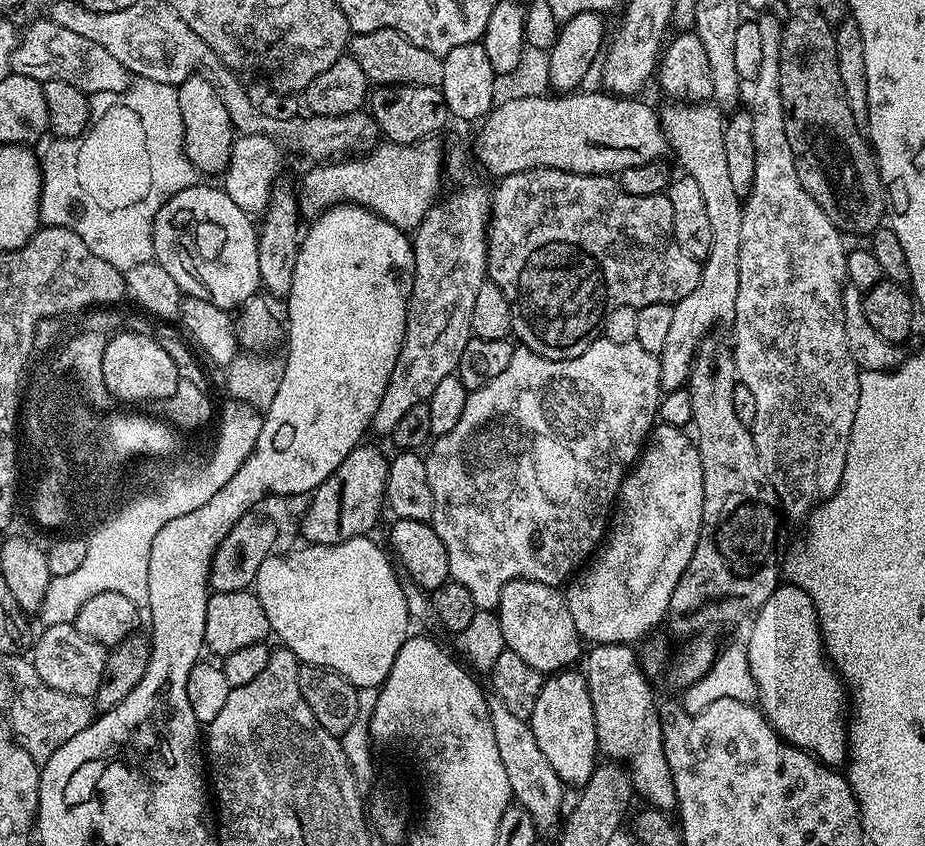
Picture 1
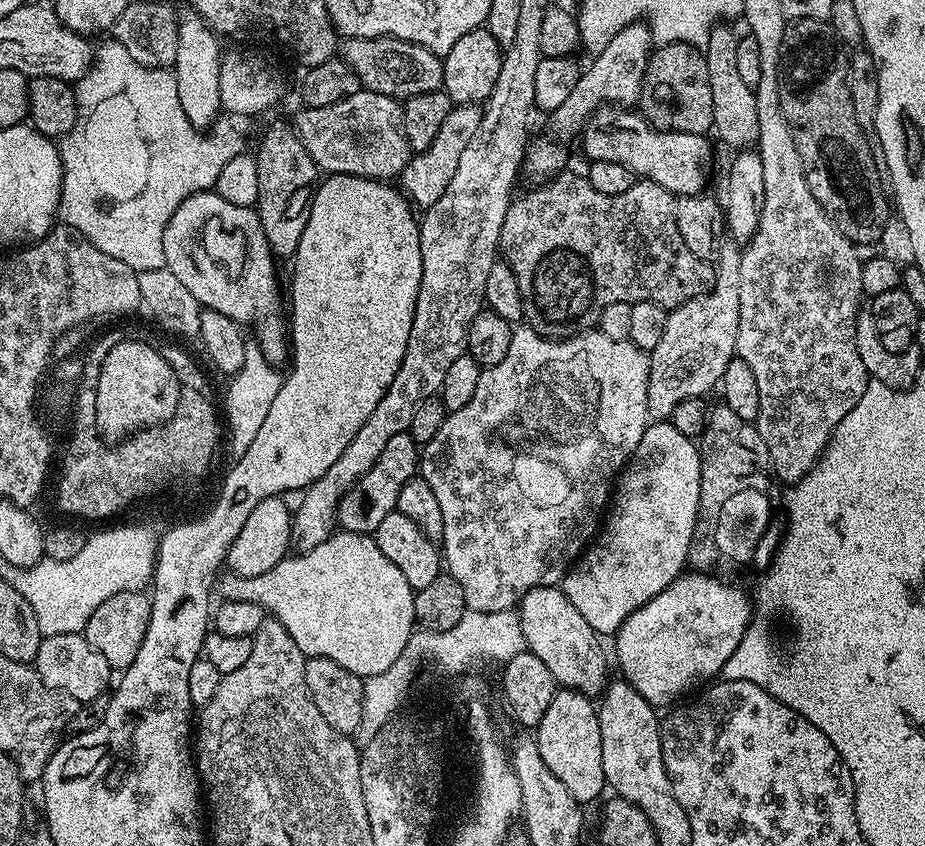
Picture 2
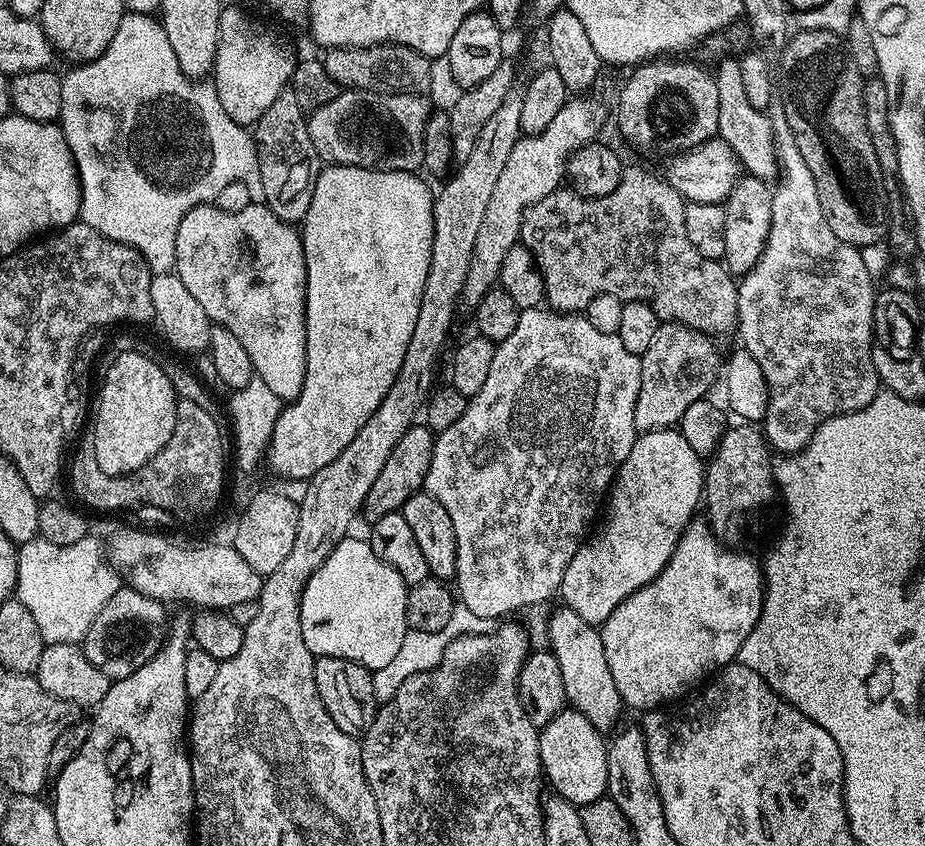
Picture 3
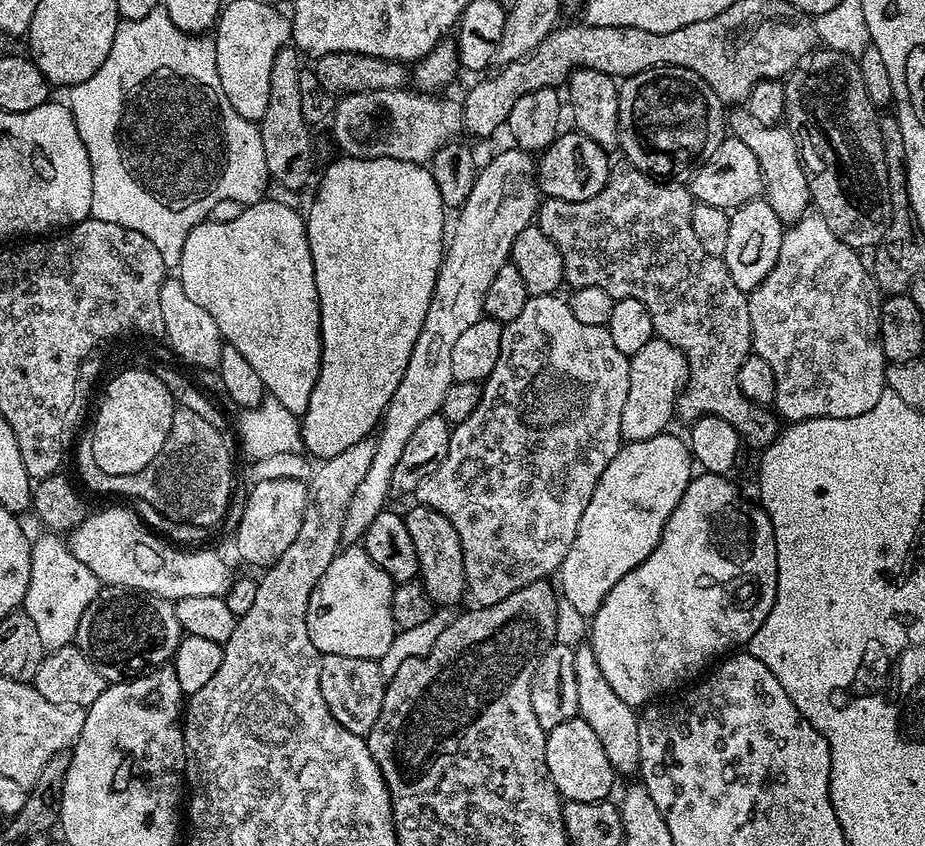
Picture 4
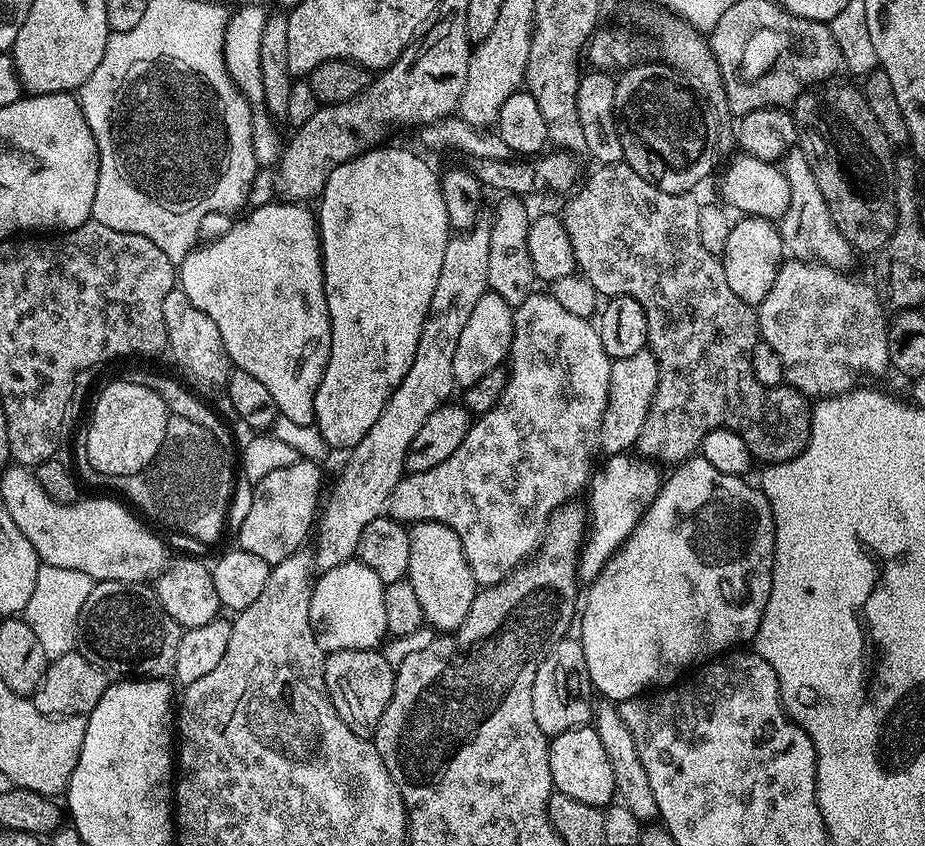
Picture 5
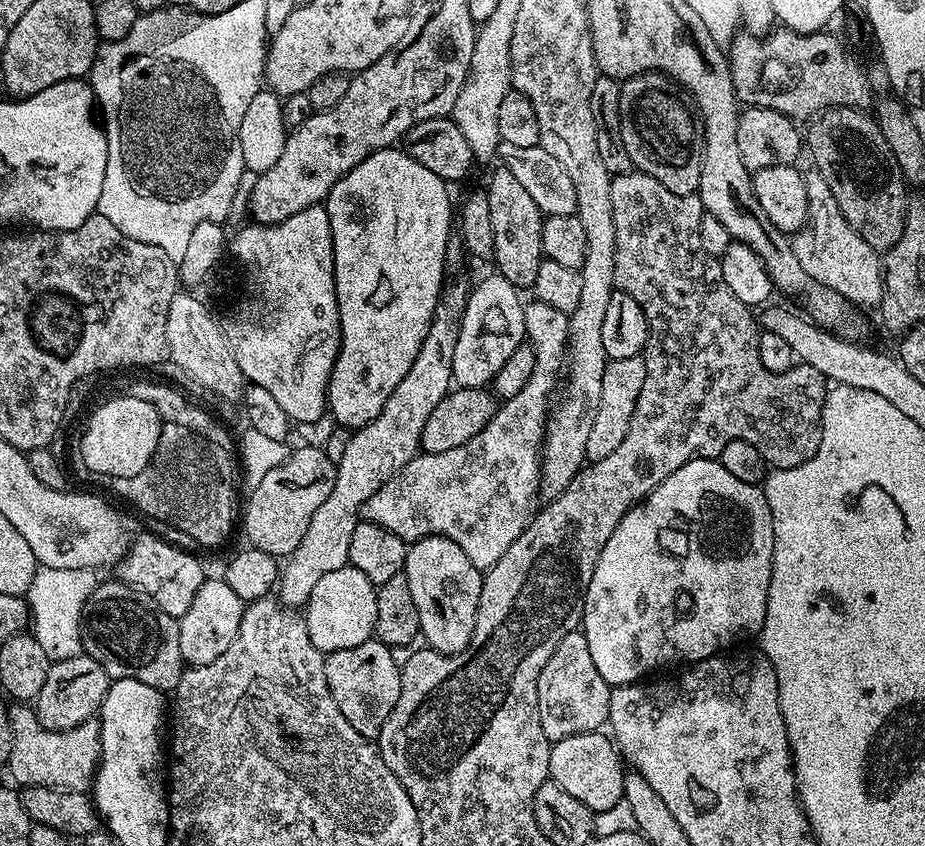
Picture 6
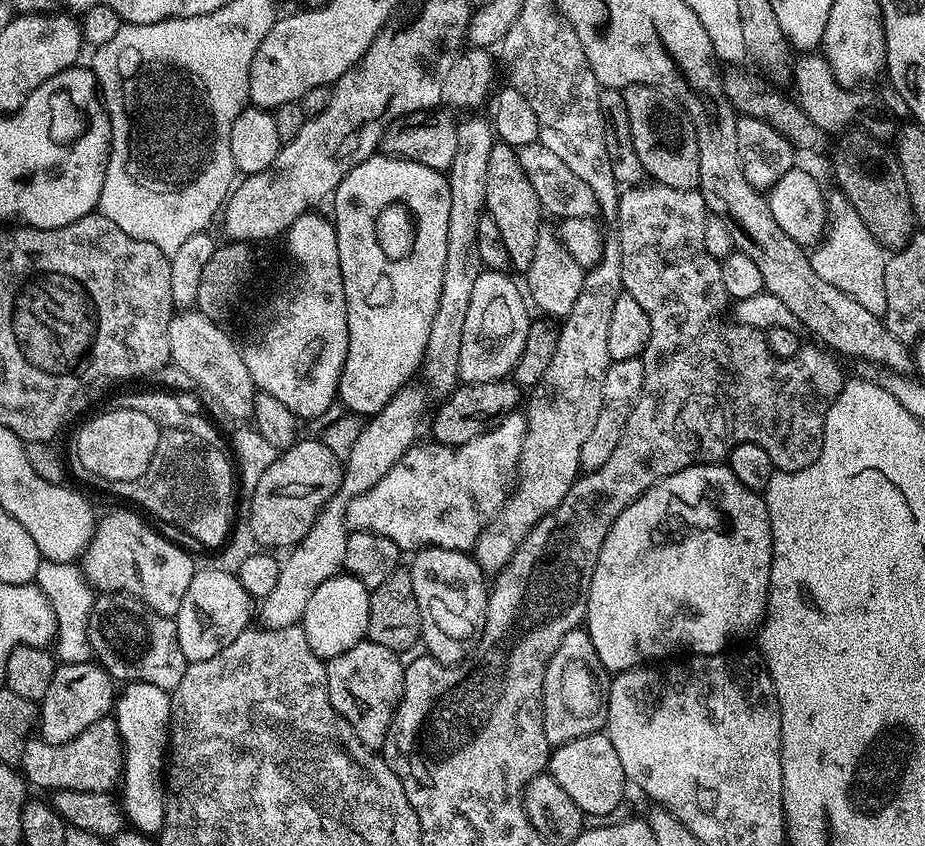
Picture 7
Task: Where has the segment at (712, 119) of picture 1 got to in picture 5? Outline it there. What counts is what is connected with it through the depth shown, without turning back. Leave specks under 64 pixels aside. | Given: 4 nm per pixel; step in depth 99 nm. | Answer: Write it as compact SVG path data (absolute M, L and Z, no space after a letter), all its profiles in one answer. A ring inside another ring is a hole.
M651 350L630 354L630 358L612 361L610 370L610 394L606 402L606 414L602 414L600 448L608 454L624 454L635 445L642 426L646 426L646 414L654 394L658 390L658 362Z

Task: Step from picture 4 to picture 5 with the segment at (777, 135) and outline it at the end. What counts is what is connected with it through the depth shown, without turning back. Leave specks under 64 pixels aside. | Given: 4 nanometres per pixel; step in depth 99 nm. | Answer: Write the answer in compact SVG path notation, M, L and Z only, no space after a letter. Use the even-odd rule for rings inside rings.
M803 151L789 152L782 161L782 167L786 182L790 184L790 206L778 221L785 253L795 260L810 260L841 270L851 269L852 256L854 257L852 244L846 242L838 226L834 226L830 210L826 206L826 198L822 198L822 190L818 190L814 170Z

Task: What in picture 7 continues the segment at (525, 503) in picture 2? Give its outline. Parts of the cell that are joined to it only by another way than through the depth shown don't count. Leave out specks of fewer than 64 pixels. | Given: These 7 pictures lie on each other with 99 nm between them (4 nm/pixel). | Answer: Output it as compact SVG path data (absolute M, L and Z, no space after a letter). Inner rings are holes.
M523 411L511 412L493 432L470 438L465 444L417 442L370 490L358 494L346 506L344 525L354 532L373 532L390 538L404 554L415 554L422 548L445 548L468 552L485 525L499 512L510 494L510 485L518 471L520 451L524 441L526 416Z

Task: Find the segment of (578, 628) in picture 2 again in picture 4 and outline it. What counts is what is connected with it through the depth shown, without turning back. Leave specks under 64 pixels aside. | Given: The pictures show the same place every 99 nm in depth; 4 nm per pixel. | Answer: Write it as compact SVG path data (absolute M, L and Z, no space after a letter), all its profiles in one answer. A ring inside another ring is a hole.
M584 642L581 648L574 651L574 675L578 682L578 716L594 730L606 759L610 761L613 773L617 777L635 777L640 771L640 751L638 750L638 722L640 717L637 709L632 708L606 682L602 674L602 666L598 666L598 658L594 658L591 643Z

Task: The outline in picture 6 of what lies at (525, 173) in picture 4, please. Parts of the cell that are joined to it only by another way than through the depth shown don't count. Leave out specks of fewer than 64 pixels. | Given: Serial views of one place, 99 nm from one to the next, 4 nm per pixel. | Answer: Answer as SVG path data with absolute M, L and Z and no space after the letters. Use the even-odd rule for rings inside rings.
M460 280L445 283L432 315L432 325L424 337L422 350L418 350L418 358L414 358L414 366L410 366L410 374L406 374L406 378L398 382L394 394L386 398L382 414L349 435L346 454L342 454L336 465L334 490L330 490L326 502L322 502L314 518L310 518L302 542L298 542L296 549L283 561L278 581L281 604L303 609L310 594L314 594L318 581L348 564L350 537L354 535L354 526L362 519L364 503L378 494L378 490L382 490L382 486L386 486L386 482L390 482L390 478L394 478L394 474L398 474L398 470L421 451L422 426L426 426L426 418L430 418L434 406L442 402L453 383L454 346L458 342L460 320L466 310L469 291L469 285Z

